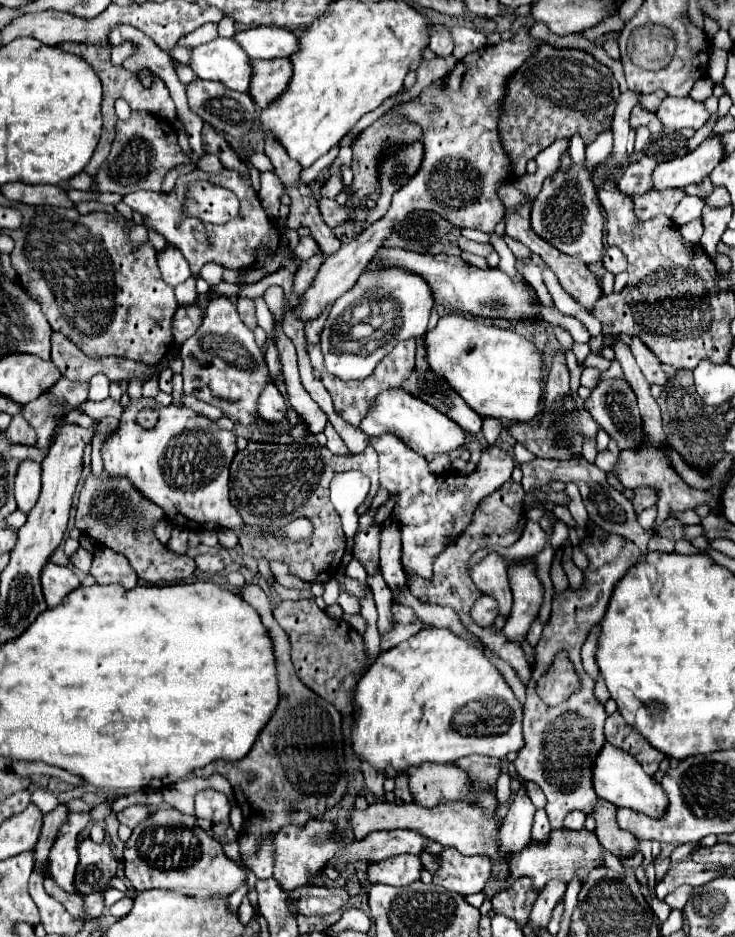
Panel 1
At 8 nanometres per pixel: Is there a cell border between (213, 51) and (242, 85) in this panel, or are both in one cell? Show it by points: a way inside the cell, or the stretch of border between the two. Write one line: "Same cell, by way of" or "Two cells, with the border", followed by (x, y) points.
Same cell, by way of (225, 70)

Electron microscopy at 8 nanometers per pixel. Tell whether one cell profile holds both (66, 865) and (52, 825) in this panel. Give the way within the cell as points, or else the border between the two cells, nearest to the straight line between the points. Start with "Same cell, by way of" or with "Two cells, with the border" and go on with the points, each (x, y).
Two cells, with the border (46, 868), (50, 850), (54, 842), (59, 838), (62, 826), (68, 821), (71, 813)

